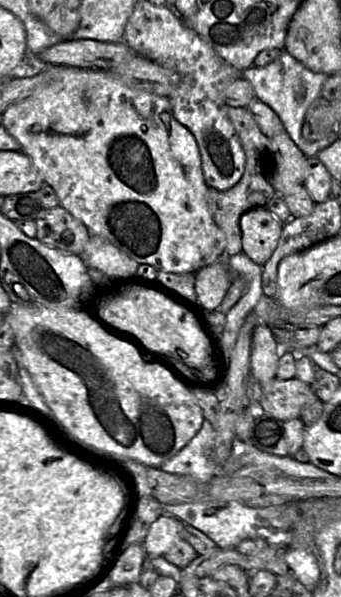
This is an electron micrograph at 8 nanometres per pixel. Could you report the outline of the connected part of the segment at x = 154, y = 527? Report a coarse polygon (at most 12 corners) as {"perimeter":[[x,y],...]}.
{"perimeter":[[163,512],[143,542],[147,558],[180,539],[179,520]]}

